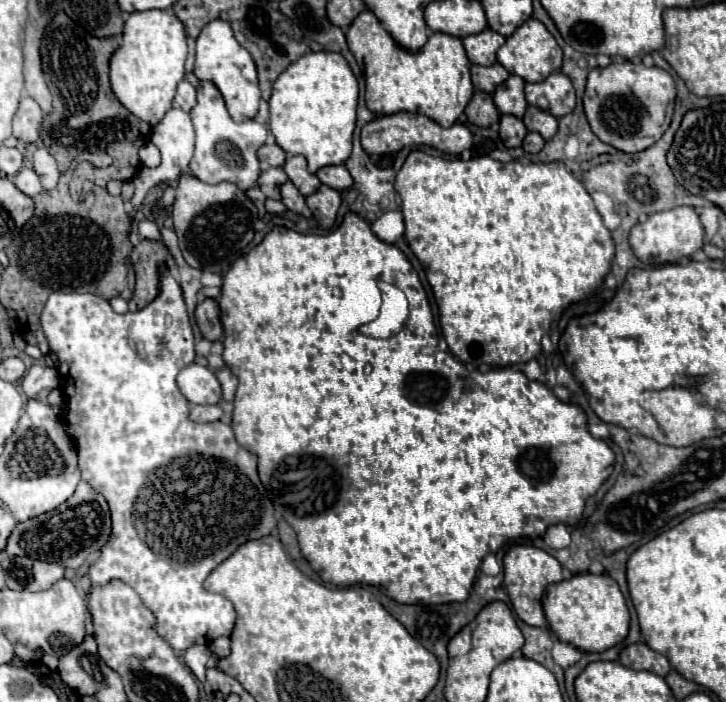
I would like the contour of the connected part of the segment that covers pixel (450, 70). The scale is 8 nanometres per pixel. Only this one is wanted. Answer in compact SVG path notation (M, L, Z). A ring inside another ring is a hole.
M368 9L362 11L346 31L346 41L354 57L362 57L366 77L366 107L376 115L398 111L420 113L442 127L454 125L464 113L474 89L470 81L470 61L458 37L432 33L426 45L412 53L402 49Z

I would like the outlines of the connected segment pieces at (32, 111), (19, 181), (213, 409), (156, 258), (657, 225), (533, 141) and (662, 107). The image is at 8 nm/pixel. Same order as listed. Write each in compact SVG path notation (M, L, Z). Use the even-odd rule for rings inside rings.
M24 97L14 115L14 137L24 143L34 143L40 135L42 117L44 115L42 115L40 105L34 99Z
M32 167L20 169L20 173L18 173L12 181L14 181L14 185L16 185L22 193L26 193L28 197L36 197L36 195L42 191L42 185L40 185L40 181L38 181L38 175L34 173Z
M194 405L190 409L190 419L196 423L212 423L222 419L222 413L220 405Z
M142 239L134 247L130 259L136 271L136 289L130 299L130 311L138 311L158 295L158 271L160 265L166 263L166 249L156 241Z
M674 207L670 211L660 211L648 215L644 223L636 223L630 229L630 247L636 257L645 264L662 265L678 262L682 257L690 257L704 245L704 227L700 223L694 207ZM647 251L647 252L640 252Z
M528 133L526 139L524 139L524 143L522 143L522 149L524 149L526 153L540 153L542 147L544 147L544 143L546 143L546 141L544 141L538 133Z
M622 61L590 71L584 95L584 111L592 131L600 141L624 153L638 153L654 145L668 129L674 111L674 99L676 83L668 71Z

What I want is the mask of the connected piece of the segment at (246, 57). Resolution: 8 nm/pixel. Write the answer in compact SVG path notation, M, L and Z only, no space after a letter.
M212 21L210 25L206 25L206 29L202 29L196 41L194 75L198 79L212 81L220 89L226 101L226 109L234 121L248 121L254 119L254 115L258 113L260 89L258 89L258 71L254 59L250 57L250 53L246 53L246 49L242 49L242 45L238 45L226 21Z

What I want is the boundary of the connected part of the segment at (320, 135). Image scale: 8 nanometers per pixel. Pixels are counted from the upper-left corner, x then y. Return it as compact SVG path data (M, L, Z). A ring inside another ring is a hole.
M330 51L306 53L298 61L290 63L272 85L272 95L268 101L270 133L288 155L304 155L310 173L316 173L320 167L326 165L340 165L350 157L352 151L356 103L358 103L358 81L344 57L340 53L330 53Z

